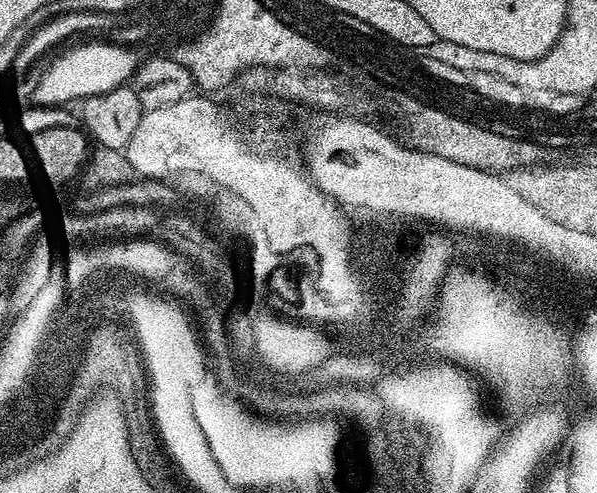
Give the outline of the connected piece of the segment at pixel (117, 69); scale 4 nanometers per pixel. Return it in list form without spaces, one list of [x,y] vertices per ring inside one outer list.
[[[109,43],[107,46],[91,46],[83,48],[67,58],[63,58],[53,72],[47,74],[41,88],[37,90],[35,98],[39,100],[39,107],[56,107],[71,104],[73,100],[108,95],[111,90],[119,87],[123,82],[128,83],[135,75],[141,63],[138,49]]]

